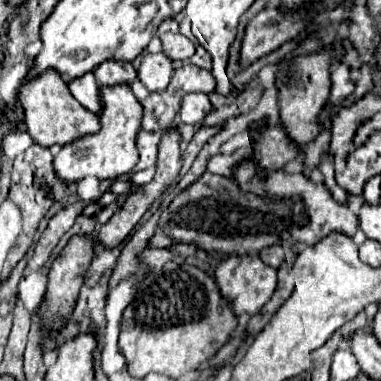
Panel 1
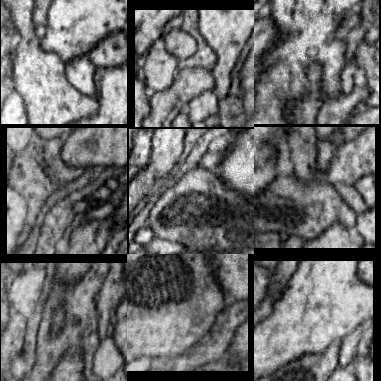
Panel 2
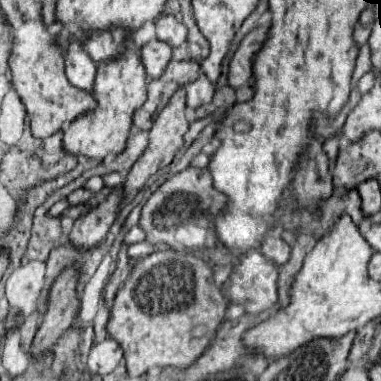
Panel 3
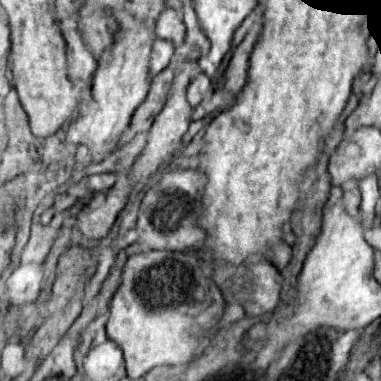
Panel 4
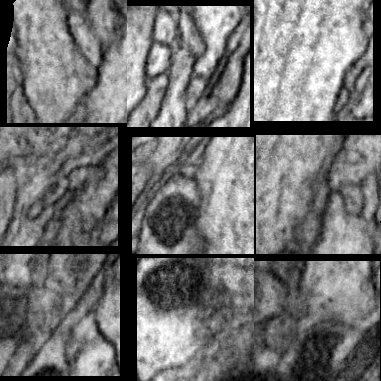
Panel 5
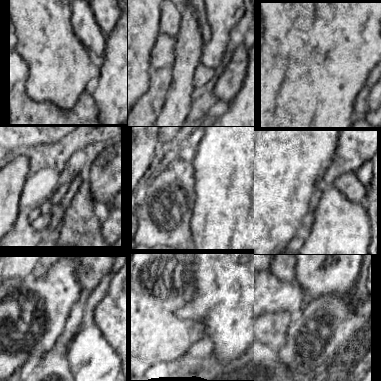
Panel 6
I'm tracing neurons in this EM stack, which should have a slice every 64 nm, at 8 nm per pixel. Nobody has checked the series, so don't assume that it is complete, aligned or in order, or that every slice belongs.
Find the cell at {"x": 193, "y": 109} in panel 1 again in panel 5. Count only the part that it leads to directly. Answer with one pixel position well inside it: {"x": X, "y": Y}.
{"x": 198, "y": 84}

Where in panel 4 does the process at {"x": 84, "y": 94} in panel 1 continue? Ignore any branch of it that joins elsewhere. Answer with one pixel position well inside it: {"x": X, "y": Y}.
{"x": 82, "y": 64}

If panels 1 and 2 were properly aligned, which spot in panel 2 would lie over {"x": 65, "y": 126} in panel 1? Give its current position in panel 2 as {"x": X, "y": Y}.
{"x": 62, "y": 115}

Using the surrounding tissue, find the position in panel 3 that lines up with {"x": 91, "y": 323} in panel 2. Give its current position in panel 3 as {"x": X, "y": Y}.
{"x": 91, "y": 315}

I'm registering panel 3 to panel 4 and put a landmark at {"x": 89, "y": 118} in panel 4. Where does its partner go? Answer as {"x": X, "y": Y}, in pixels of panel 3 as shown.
{"x": 89, "y": 118}

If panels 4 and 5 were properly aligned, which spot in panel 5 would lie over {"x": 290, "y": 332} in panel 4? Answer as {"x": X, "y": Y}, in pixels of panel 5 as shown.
{"x": 288, "y": 338}

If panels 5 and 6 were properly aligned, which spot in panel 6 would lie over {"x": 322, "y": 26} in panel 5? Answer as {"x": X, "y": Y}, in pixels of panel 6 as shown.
{"x": 337, "y": 34}

